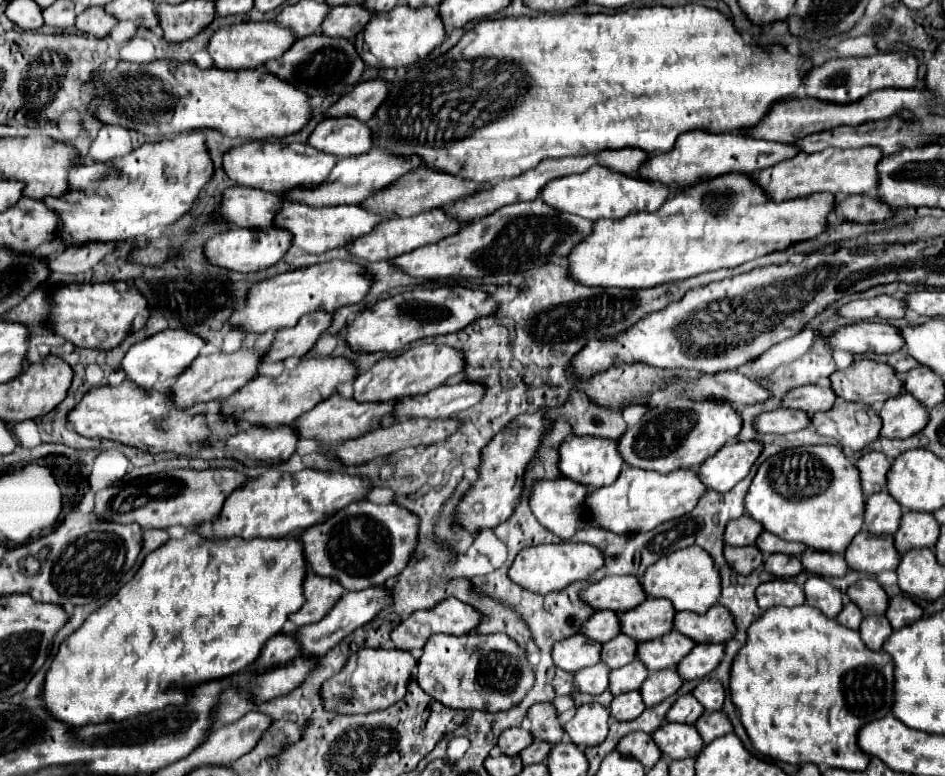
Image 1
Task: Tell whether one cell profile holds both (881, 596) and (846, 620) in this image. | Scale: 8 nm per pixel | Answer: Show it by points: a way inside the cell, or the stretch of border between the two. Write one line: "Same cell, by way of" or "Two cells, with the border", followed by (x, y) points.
Two cells, with the border (845, 599), (851, 600), (853, 603), (855, 603), (855, 605), (859, 607), (859, 609), (861, 610), (861, 613), (864, 615), (864, 617)

